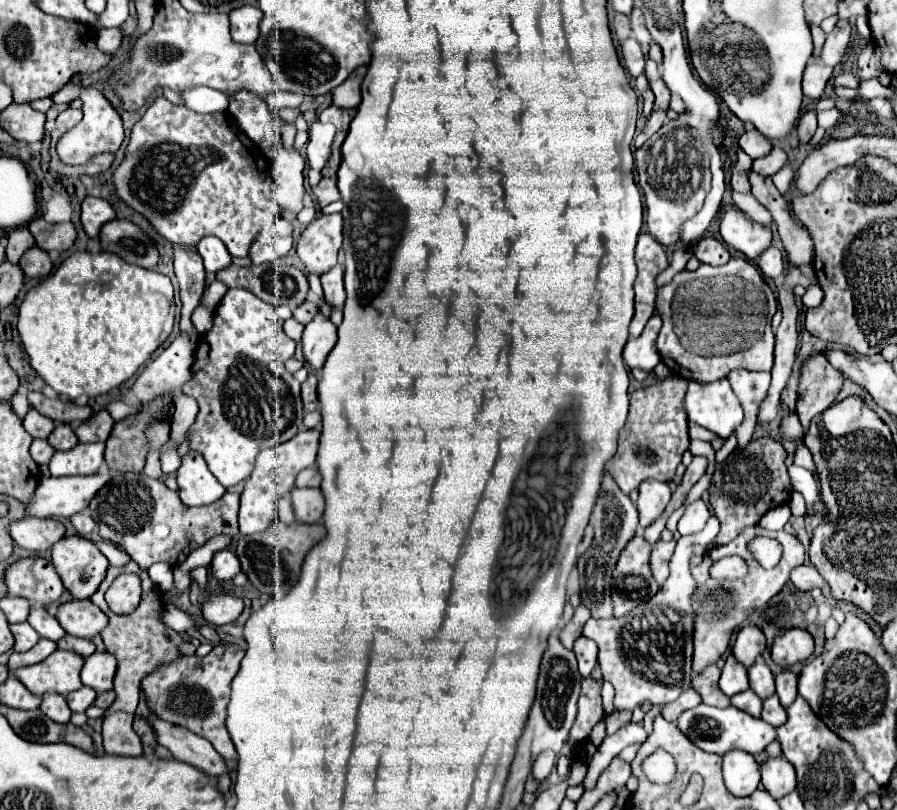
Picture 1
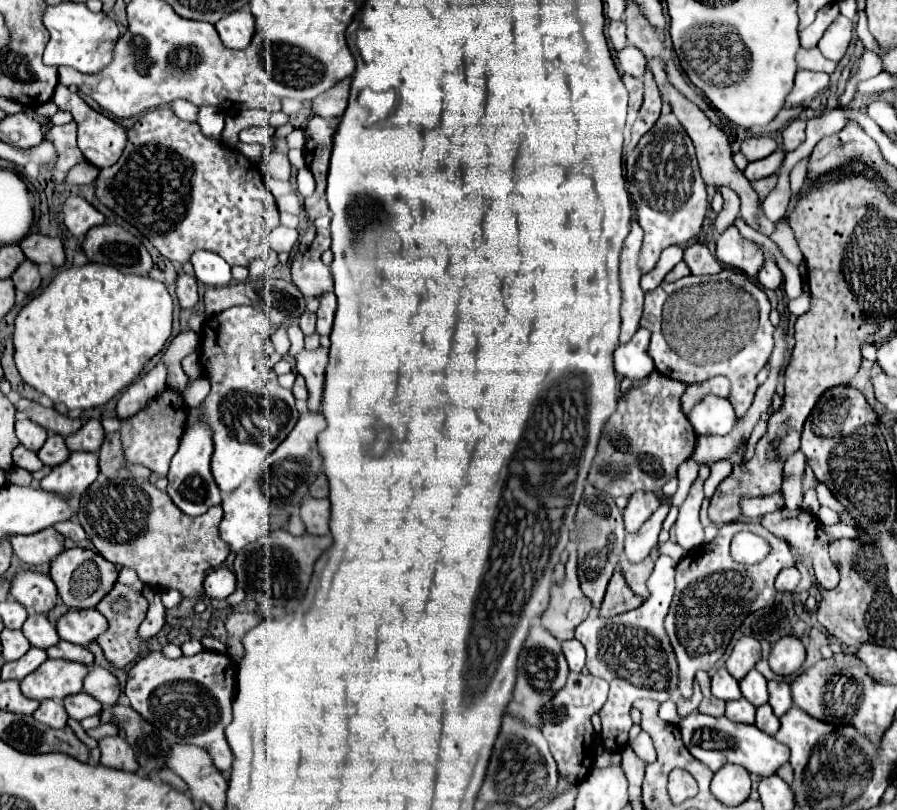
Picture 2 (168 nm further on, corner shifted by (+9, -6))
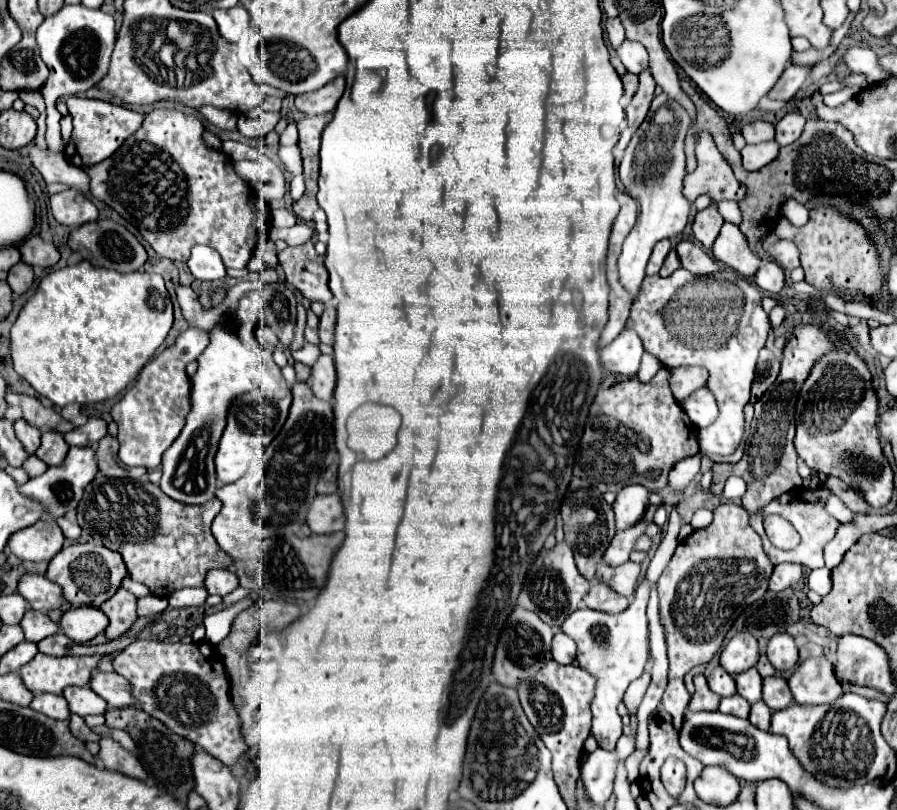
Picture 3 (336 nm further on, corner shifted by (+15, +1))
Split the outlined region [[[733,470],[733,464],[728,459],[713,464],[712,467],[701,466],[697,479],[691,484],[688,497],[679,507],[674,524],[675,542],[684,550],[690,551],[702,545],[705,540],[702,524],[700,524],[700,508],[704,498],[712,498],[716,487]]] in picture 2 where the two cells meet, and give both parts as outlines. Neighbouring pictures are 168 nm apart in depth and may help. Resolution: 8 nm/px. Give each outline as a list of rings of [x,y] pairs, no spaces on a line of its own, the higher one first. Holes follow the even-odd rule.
[[[728,459],[719,461],[710,467],[710,474],[703,484],[703,492],[706,498],[712,498],[716,487],[724,480],[733,470],[733,464]]]
[[[701,466],[697,479],[691,484],[688,497],[679,507],[679,512],[674,524],[675,542],[684,550],[690,551],[702,545],[705,540],[702,524],[700,524],[700,508],[705,498],[703,484],[710,474],[710,467]]]

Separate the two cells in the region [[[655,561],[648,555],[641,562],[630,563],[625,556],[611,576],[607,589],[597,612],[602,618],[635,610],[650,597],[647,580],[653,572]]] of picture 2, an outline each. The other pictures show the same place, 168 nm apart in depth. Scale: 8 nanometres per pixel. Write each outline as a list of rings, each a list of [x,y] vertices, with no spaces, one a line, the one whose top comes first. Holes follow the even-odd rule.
[[[648,555],[647,558],[641,560],[641,562],[630,563],[625,556],[620,559],[618,567],[621,568],[626,583],[630,586],[631,591],[638,594],[638,597],[647,599],[650,597],[650,592],[647,587],[647,580],[653,572],[655,561]]]
[[[617,567],[607,584],[603,602],[597,614],[602,618],[610,618],[635,610],[642,603],[643,599],[638,597],[638,594],[635,594],[634,591],[631,591],[621,568]]]

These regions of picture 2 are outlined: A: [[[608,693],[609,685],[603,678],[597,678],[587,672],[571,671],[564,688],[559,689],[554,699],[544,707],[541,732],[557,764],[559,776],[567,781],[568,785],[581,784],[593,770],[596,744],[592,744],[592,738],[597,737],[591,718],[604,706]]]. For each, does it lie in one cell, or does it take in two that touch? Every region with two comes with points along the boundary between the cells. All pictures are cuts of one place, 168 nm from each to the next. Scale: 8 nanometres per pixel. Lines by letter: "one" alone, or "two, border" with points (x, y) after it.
A: one

